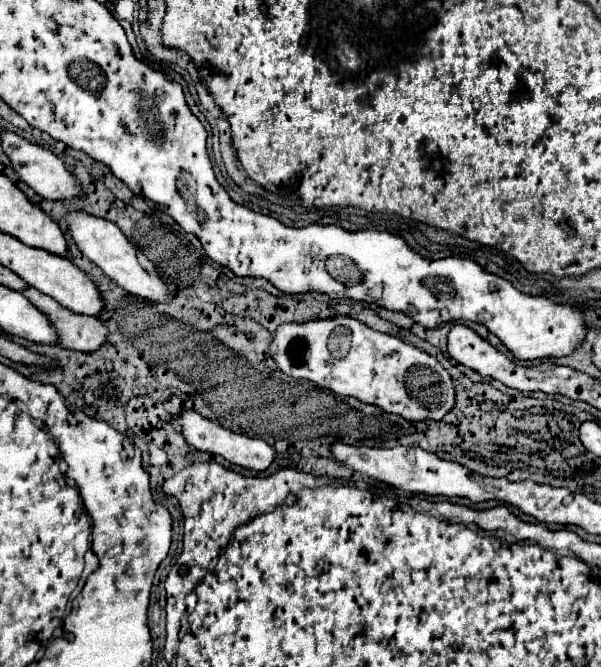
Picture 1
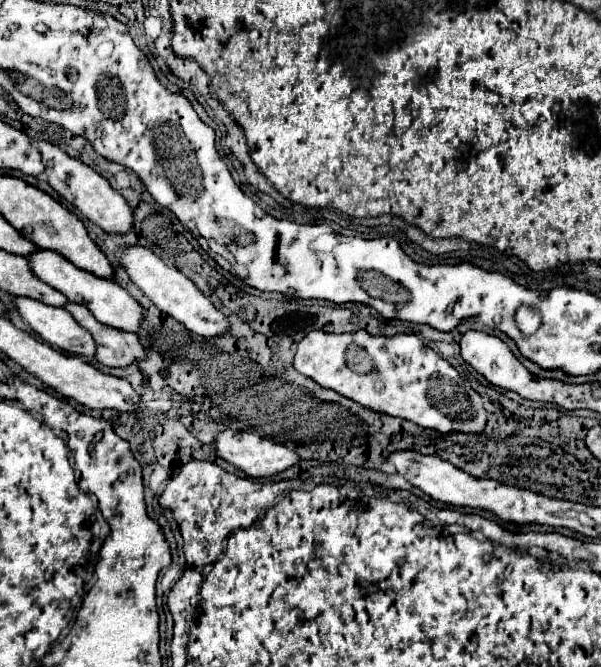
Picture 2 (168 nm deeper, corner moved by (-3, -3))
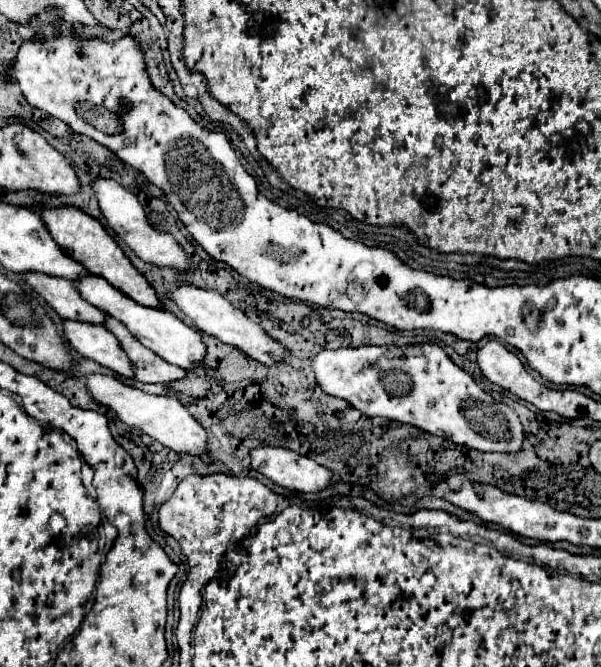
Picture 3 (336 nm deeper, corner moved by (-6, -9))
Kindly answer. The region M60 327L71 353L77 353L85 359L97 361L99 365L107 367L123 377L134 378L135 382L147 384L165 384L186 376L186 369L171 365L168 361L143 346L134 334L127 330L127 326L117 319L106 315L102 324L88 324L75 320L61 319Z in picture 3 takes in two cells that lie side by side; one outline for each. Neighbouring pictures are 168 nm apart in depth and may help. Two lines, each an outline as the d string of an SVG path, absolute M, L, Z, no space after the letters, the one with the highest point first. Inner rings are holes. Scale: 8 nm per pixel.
M106 315L102 323L107 331L114 334L126 357L130 358L131 366L134 366L134 381L147 384L165 384L186 376L186 369L171 365L168 361L158 357L157 354L143 346L134 334L127 330L127 326L117 319Z
M61 319L60 327L71 353L97 361L99 365L123 377L134 378L134 366L131 366L130 358L126 357L117 338L105 326Z

